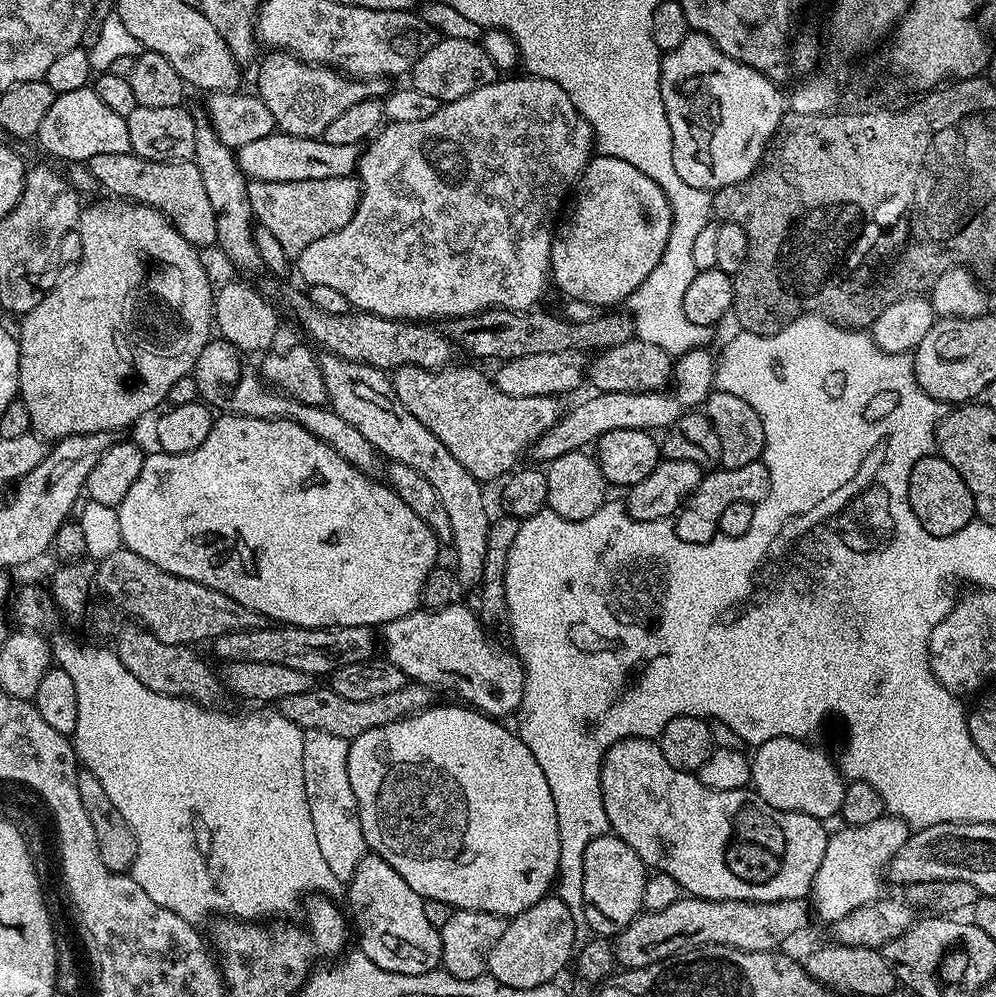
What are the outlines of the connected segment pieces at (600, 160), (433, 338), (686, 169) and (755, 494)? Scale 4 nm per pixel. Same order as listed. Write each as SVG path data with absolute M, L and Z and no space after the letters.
M593 155L580 173L580 179L576 181L574 191L567 201L566 211L559 217L554 228L550 250L551 283L557 284L567 299L581 305L593 304L596 310L623 305L628 296L634 294L638 286L642 286L650 270L658 266L662 250L670 238L671 225L670 202L654 178L646 178L642 170L630 166L630 162L622 162L622 158Z
M303 291L286 293L284 304L292 311L293 318L304 327L305 334L309 336L307 339L313 345L321 344L325 353L340 356L344 360L368 364L371 368L381 370L395 370L407 364L435 370L447 368L453 363L452 341L441 331L435 332L431 323L391 320L373 312L355 310L342 314L326 314L326 310L318 310L318 306L310 303Z
M689 31L687 38L682 41L681 45L674 50L663 53L660 57L661 105L666 110L668 129L672 135L672 161L674 162L674 170L678 170L678 178L682 178L682 182L686 182L686 186L709 190L715 190L722 186L734 186L747 178L760 164L760 160L764 157L764 148L770 142L772 135L776 133L776 127L784 117L786 96L785 93L784 96L780 93L780 88L781 85L777 81L766 78L758 70L754 70L750 66L746 66L742 62L730 58L730 54L722 54L722 50L718 50L718 46L714 46L714 42L710 37L701 32Z
M763 459L749 462L747 466L708 470L701 475L700 485L684 501L684 507L674 517L674 527L682 542L705 544L716 539L719 519L725 509L734 502L748 502L756 505L770 490L770 470L766 470Z

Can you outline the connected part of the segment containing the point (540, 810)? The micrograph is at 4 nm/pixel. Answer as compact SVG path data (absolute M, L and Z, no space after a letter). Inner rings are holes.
M444 704L424 709L415 716L405 716L386 726L378 726L374 730L366 730L348 746L348 773L350 774L350 790L354 790L354 798L358 802L358 814L362 822L362 834L366 838L369 849L383 860L402 878L406 878L406 886L414 890L425 900L446 902L459 910L478 910L498 914L505 918L517 916L522 910L534 906L541 897L547 895L555 885L558 870L558 810L554 810L554 794L550 794L550 785L546 783L546 774L542 774L542 766L530 754L526 742L507 723L491 716L477 712L471 706Z

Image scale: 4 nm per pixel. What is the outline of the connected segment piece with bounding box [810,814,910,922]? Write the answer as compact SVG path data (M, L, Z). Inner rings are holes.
M891 814L874 818L874 822L866 826L840 826L837 832L833 831L826 842L826 854L822 854L822 866L818 866L818 874L814 874L812 883L810 904L815 915L817 912L827 922L835 922L881 899L880 879L885 879L890 858L898 854L909 835L907 823Z

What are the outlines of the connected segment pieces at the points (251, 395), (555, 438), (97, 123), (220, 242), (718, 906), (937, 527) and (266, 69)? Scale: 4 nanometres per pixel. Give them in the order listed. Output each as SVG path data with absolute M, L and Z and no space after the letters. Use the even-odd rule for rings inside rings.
M212 338L206 346L202 346L202 354L198 354L198 362L192 367L190 375L196 379L198 397L209 408L220 414L230 416L249 416L250 418L266 418L267 420L293 420L298 426L310 430L314 438L326 442L350 466L359 472L375 473L378 453L376 449L346 422L331 407L318 404L303 404L294 398L285 396L283 392L264 383L259 371L247 364L245 357L235 346L223 338Z
M707 347L695 348L684 353L674 364L674 375L667 390L658 392L596 392L589 400L565 411L542 438L530 449L533 461L547 462L562 458L562 454L579 452L595 445L596 439L610 430L667 430L682 413L703 405L708 393L713 391L716 378L717 357L708 353Z
M89 86L82 90L70 90L70 94L57 95L56 101L46 110L46 118L42 118L42 126L35 134L35 139L52 156L57 156L63 162L87 162L98 154L126 154L131 152L130 130L128 121L122 114L105 106L102 98L98 98L95 87Z
M207 119L196 121L196 155L198 174L202 174L202 182L206 186L206 194L210 198L210 206L216 211L218 234L216 244L224 251L224 256L232 264L240 268L261 267L258 246L253 236L254 209L252 198L248 191L249 179L242 174L236 161L236 153L223 144L214 134L212 125Z
M685 895L666 910L657 912L641 911L614 938L616 949L616 963L621 969L641 968L650 966L659 960L665 960L675 952L682 952L685 948L699 948L706 944L721 944L747 952L774 952L785 947L784 943L795 932L800 932L808 924L810 904L807 899L779 900L778 902L750 902L749 900L703 900L697 896Z
M939 454L922 458L914 470L910 470L908 501L916 515L916 523L922 525L925 531L935 532L941 538L964 531L976 516L970 486L962 482L962 474L958 474L958 470L954 470L954 466L950 466L950 462L946 462Z
M279 50L269 51L267 55L264 61L259 61L255 91L262 102L266 102L266 110L274 116L277 129L298 138L323 137L326 126L330 126L342 110L354 106L354 102L383 98L390 91L389 81L384 78L358 80L323 64L307 64L289 52Z

